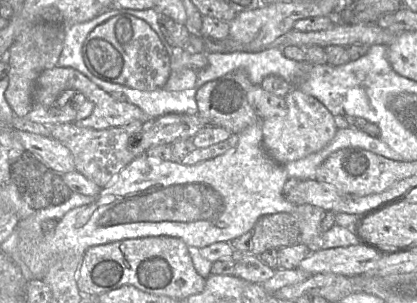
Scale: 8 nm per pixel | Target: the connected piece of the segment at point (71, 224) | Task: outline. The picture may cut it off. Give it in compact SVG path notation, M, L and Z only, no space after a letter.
M261 120L256 124L249 126L239 133L239 140L235 148L229 150L223 155L220 155L214 159L207 160L193 166L184 166L179 162L156 162L152 159L146 158L144 155L136 157L128 166L119 172L119 174L105 187L101 188L99 194L93 198L93 201L85 206L77 207L67 212L58 222L55 228L44 233L42 236L33 238L20 239L20 251L22 258L26 266L28 267L31 278L37 280L43 280L49 267L56 263L66 255L84 254L85 251L96 245L103 245L120 241L124 239L135 239L144 237L157 237L157 236L168 236L173 238L181 239L188 247L202 248L209 246L217 242L228 242L231 243L234 239L245 234L247 231L252 231L256 221L268 214L274 213L292 213L294 214L297 206L288 202L284 199L282 190L288 179L287 171L285 166L279 164L272 159L264 149L263 146L263 134L262 134L262 122Z

